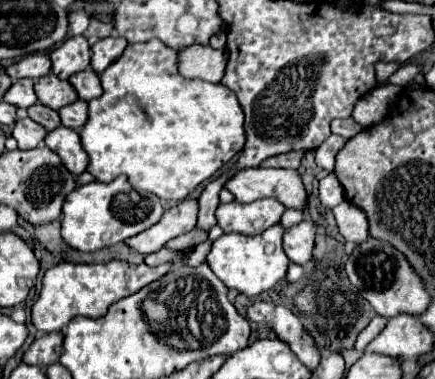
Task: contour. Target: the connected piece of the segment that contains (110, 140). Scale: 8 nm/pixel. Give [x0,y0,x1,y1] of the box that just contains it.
[79,39,245,201]

